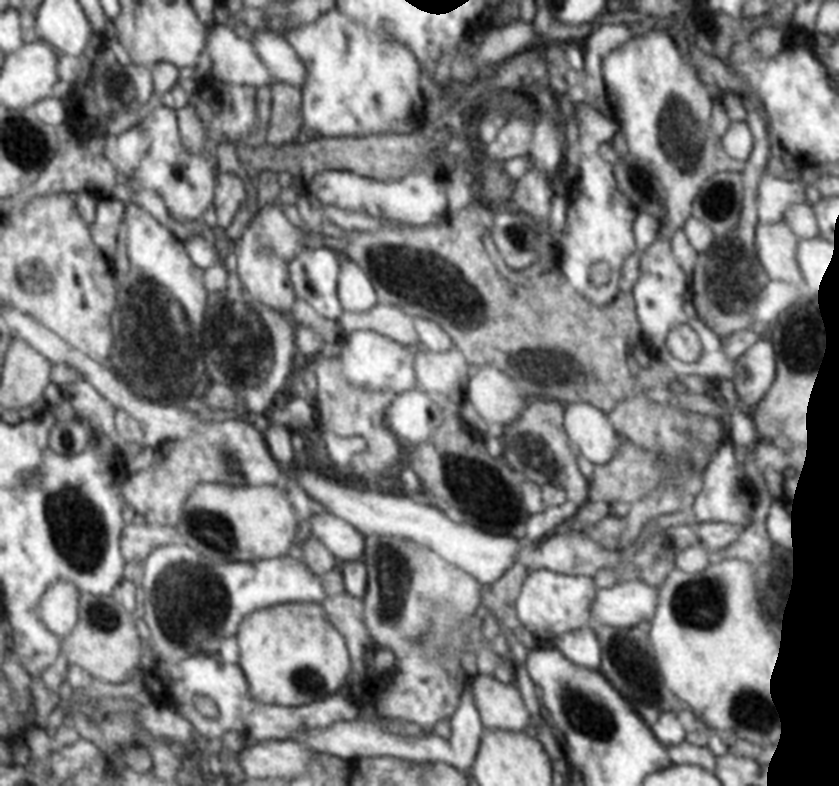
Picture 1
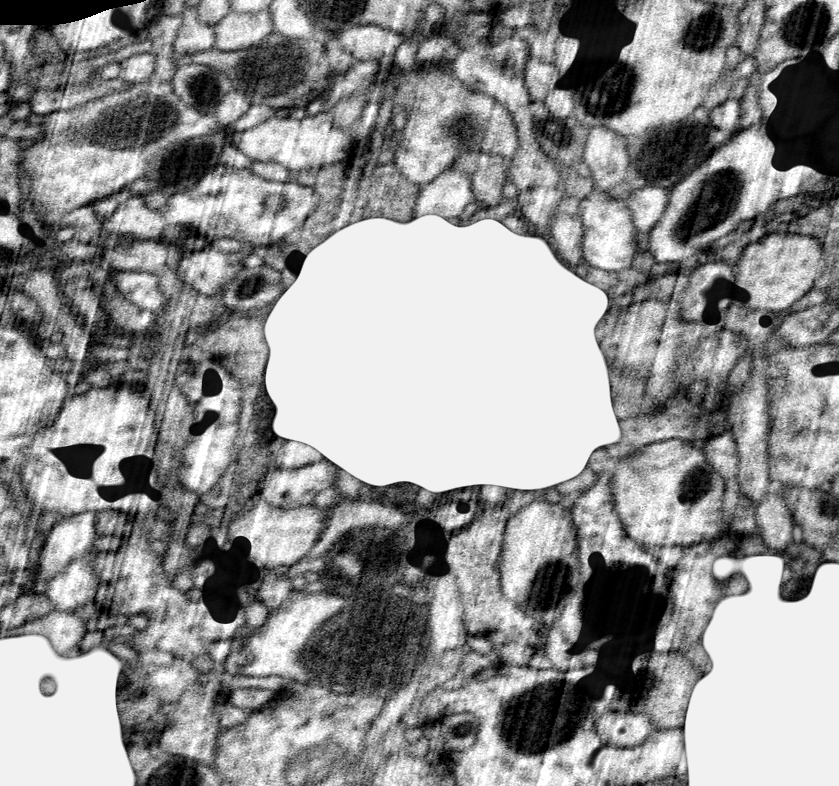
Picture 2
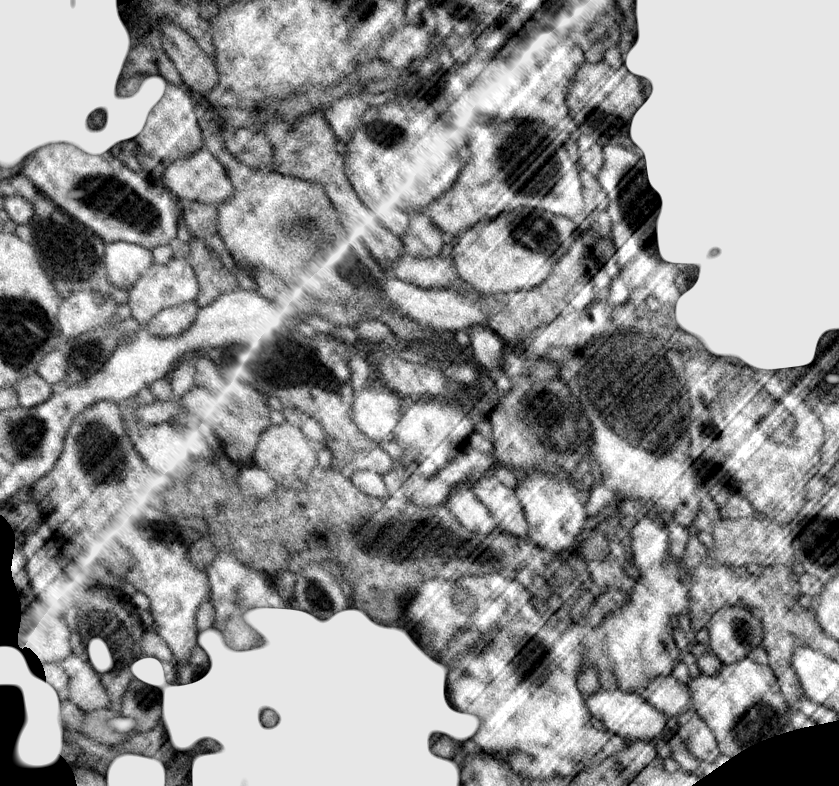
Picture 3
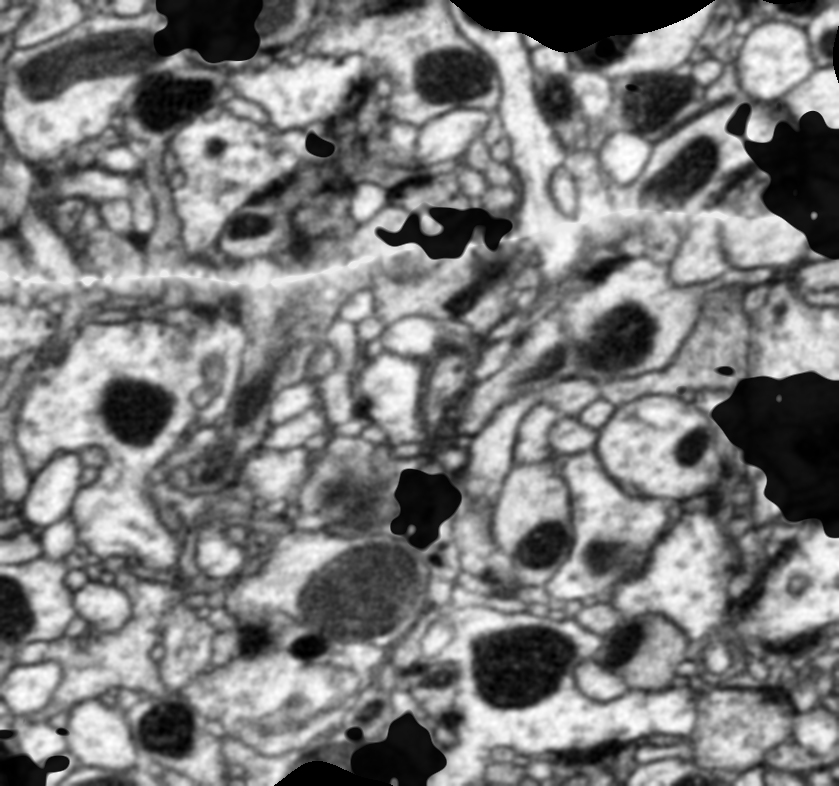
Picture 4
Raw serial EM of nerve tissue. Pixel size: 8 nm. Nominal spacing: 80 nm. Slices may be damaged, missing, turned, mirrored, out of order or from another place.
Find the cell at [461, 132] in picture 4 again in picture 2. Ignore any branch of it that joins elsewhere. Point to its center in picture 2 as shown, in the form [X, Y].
[446, 197]

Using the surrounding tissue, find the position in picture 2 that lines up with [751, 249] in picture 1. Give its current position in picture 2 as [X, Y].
[247, 53]

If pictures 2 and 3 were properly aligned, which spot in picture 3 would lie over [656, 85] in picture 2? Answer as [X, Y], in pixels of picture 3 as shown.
[9, 280]

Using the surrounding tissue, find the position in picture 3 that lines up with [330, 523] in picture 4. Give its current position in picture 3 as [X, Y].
[580, 442]

